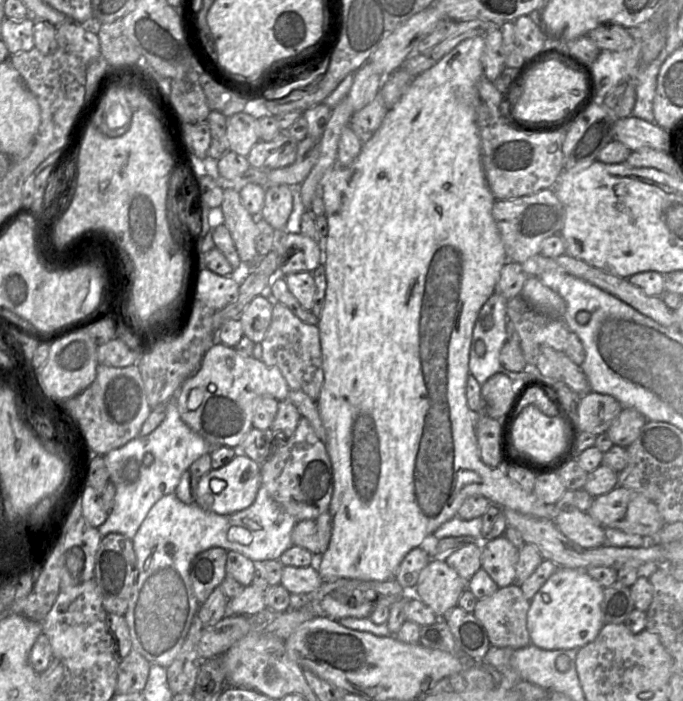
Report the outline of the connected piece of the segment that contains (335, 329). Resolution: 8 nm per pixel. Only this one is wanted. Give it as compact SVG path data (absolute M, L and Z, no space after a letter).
M483 36L465 39L436 64L416 76L398 103L387 111L373 137L362 144L358 157L348 166L335 165L320 181L328 234L323 242L322 259L326 273L326 294L317 324L324 380L317 407L326 431L325 445L332 464L334 489L328 510L332 524L329 545L323 554L316 557L312 566L324 581L338 578L366 581L393 579L408 552L421 546L424 541L427 542L440 525L457 515L465 499L473 495L484 496L492 504L525 515L553 519L553 507L540 502L534 492L528 492L512 481L502 466L491 468L482 461L476 435L478 413L469 408L466 397L473 328L482 306L495 293L501 269L508 261L492 217L496 199L488 186L481 164L480 139L476 125L477 108L480 104L478 81L483 75L484 46Z

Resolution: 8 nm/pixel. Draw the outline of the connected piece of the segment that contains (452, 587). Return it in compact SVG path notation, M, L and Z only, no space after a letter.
M431 559L421 571L413 592L435 615L443 619L457 606L466 589L467 582L444 559Z

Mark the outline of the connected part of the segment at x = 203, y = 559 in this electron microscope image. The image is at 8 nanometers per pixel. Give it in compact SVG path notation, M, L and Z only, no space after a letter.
M212 547L197 554L191 561L191 585L199 604L203 604L225 579L227 552L223 548Z

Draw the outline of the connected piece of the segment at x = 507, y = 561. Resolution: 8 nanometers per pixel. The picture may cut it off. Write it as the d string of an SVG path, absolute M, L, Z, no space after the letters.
M504 535L482 542L481 568L484 569L499 588L516 582L516 564L519 549Z

